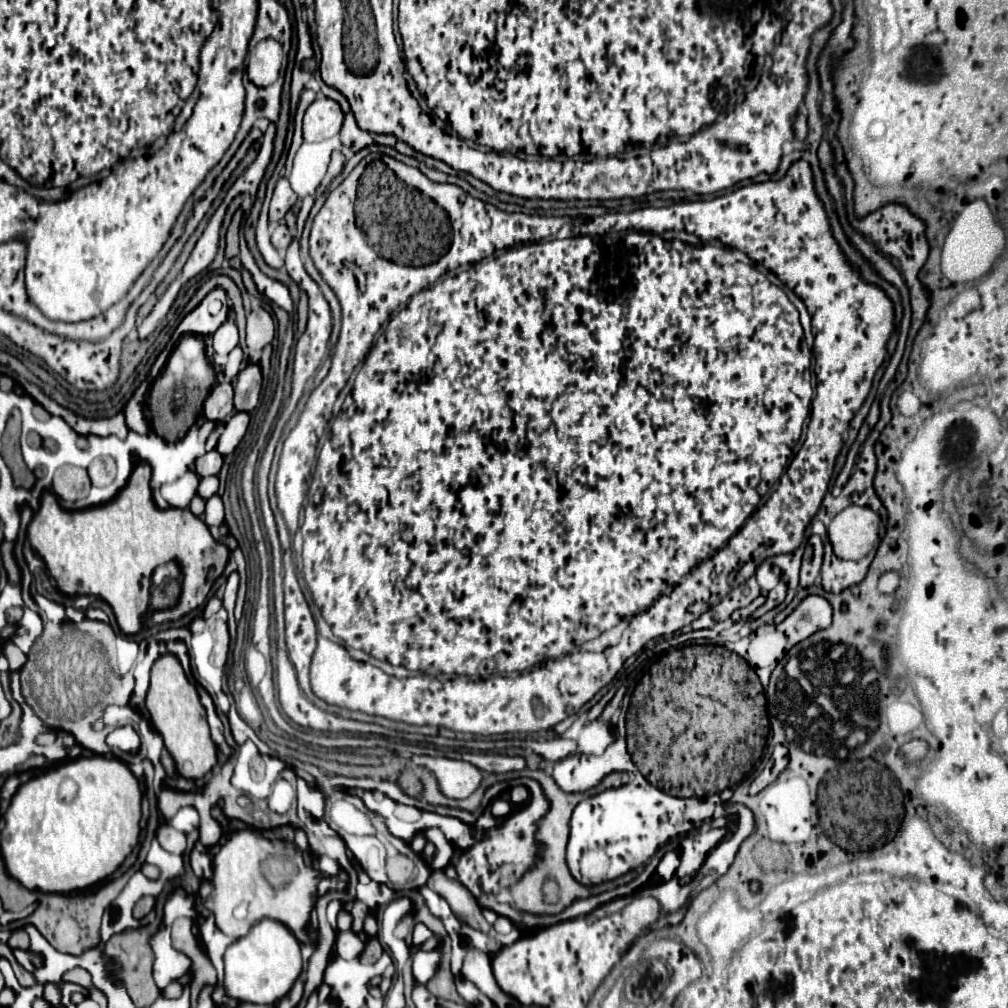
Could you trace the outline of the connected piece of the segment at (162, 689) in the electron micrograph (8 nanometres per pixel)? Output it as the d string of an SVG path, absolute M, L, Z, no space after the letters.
M164 654L154 662L152 672L150 672L146 708L150 712L154 728L162 734L168 752L174 756L180 776L202 778L218 764L218 752L216 752L216 744L210 738L206 710L198 698L196 688L188 682L174 654Z

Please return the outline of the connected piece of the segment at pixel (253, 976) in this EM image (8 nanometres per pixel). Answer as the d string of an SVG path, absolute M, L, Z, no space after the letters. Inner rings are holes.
M262 920L246 936L238 938L224 954L224 988L226 994L238 1000L256 1004L274 1004L286 996L302 972L300 942L284 924Z

